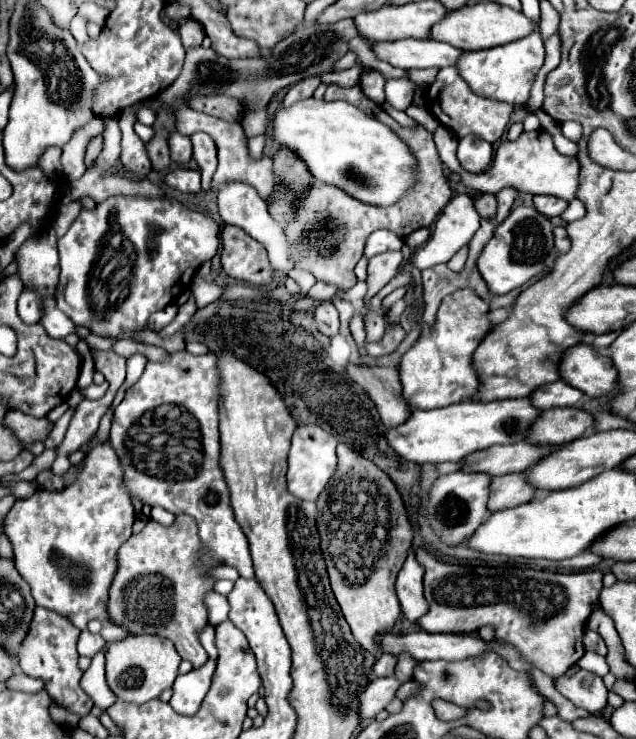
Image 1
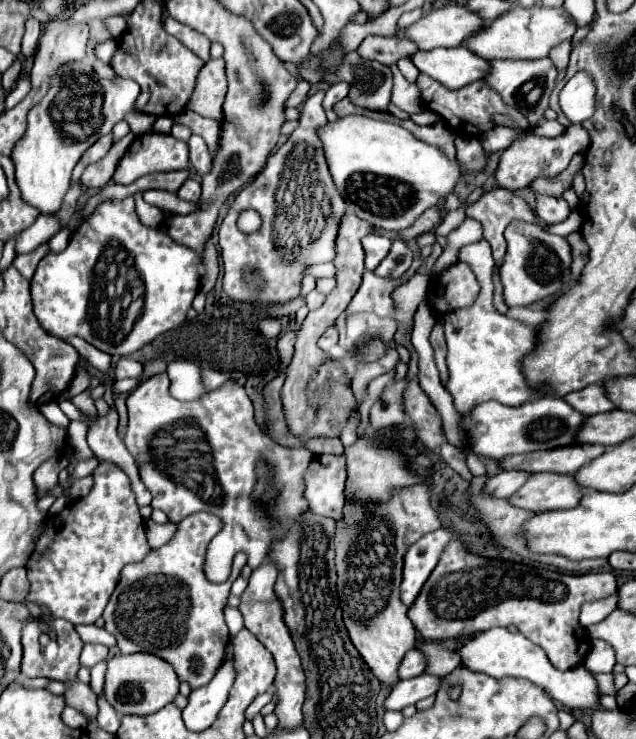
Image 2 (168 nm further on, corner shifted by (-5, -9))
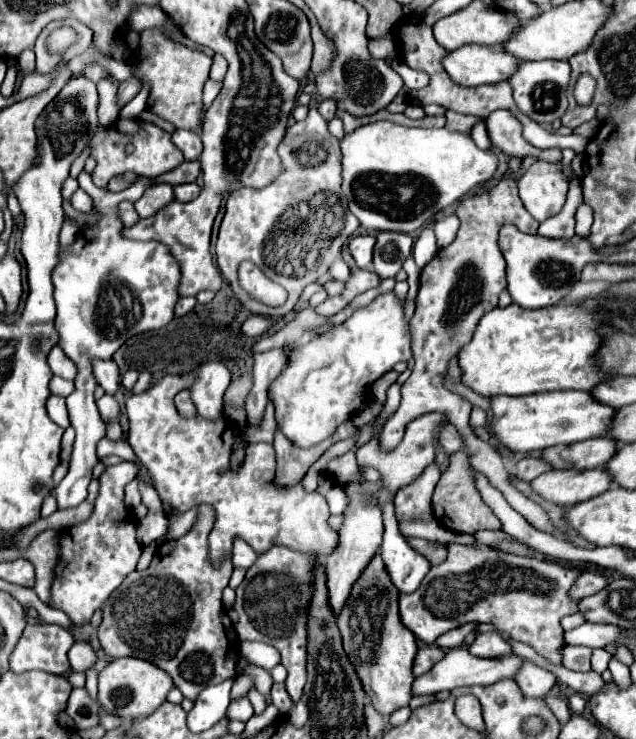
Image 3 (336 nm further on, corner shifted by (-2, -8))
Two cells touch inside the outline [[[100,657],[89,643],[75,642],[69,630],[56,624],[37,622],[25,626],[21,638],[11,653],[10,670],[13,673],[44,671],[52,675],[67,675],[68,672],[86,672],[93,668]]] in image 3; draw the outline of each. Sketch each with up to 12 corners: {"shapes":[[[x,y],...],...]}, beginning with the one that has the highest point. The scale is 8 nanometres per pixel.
{"shapes":[[[25,626],[11,653],[13,673],[67,675],[69,630]],[[75,642],[68,653],[72,672],[86,672],[100,657],[89,643]]]}

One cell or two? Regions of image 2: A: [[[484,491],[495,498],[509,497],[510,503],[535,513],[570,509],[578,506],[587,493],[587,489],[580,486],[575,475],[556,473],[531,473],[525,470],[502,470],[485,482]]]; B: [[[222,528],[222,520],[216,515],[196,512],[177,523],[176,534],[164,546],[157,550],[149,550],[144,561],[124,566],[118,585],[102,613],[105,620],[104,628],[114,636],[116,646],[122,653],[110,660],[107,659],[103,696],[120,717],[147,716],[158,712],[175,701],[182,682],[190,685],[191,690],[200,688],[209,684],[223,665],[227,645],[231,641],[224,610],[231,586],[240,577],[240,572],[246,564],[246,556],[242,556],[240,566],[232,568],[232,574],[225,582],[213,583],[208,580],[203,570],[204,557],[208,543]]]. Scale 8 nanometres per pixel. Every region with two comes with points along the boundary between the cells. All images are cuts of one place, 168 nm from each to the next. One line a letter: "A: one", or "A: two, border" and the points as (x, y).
A: two, border (531, 473), (520, 487), (508, 496)
B: two, border (122, 654), (146, 652), (161, 657), (171, 666), (181, 682)

